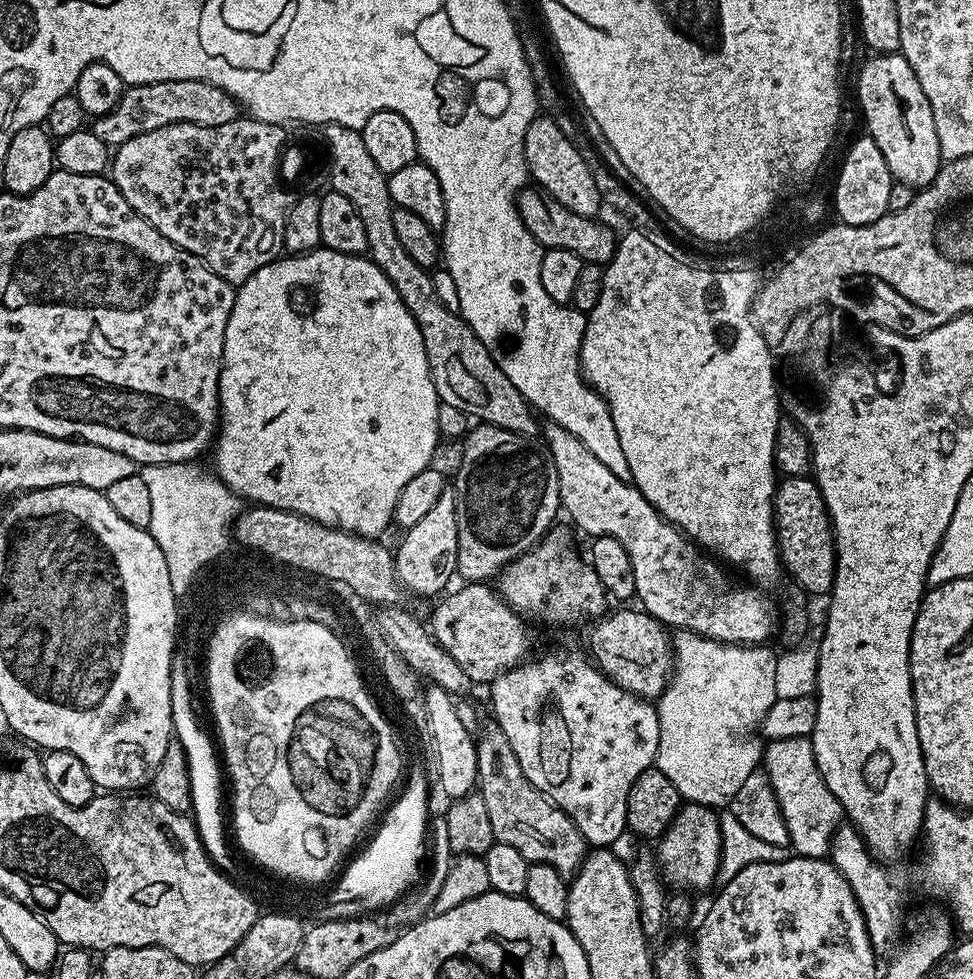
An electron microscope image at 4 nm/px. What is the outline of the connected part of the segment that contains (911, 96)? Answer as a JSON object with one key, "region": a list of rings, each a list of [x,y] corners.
{"region":[[[876,54],[864,64],[860,72],[860,108],[864,111],[864,124],[867,135],[882,150],[882,158],[886,158],[886,166],[890,170],[893,181],[905,184],[913,190],[928,187],[934,182],[942,163],[938,146],[938,130],[934,126],[934,110],[930,110],[930,102],[926,94],[922,94],[922,86],[906,58],[899,54]]]}

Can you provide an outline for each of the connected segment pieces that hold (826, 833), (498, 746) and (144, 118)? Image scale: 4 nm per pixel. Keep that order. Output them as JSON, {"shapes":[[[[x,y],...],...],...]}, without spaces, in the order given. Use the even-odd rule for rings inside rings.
{"shapes":[[[[789,736],[771,741],[763,749],[762,768],[768,771],[768,780],[776,791],[774,796],[788,828],[791,847],[801,856],[823,857],[829,851],[836,829],[841,827],[842,809],[816,768],[811,739]]],[[[489,722],[484,728],[484,737],[476,740],[476,757],[478,758],[478,770],[476,771],[476,783],[478,794],[482,802],[486,802],[486,814],[490,814],[490,830],[493,841],[497,844],[514,846],[514,850],[522,853],[529,864],[549,864],[554,870],[568,874],[573,871],[574,862],[579,862],[586,855],[586,841],[584,835],[576,829],[576,823],[557,808],[547,796],[541,794],[533,784],[522,774],[522,765],[518,763],[518,754],[514,754],[514,746],[510,746],[510,738],[502,734],[502,726],[495,722]]],[[[167,80],[153,84],[134,84],[125,87],[122,98],[114,110],[95,117],[90,129],[109,146],[125,144],[138,134],[150,130],[162,130],[171,124],[197,124],[198,126],[226,126],[226,122],[237,119],[242,108],[236,97],[226,90],[201,80]]]]}

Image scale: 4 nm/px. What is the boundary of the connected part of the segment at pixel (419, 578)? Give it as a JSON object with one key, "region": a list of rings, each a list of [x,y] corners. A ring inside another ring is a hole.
{"region":[[[446,490],[442,498],[438,498],[438,503],[401,536],[404,537],[401,538],[400,545],[395,545],[394,548],[397,580],[416,596],[439,597],[449,587],[447,584],[451,582],[452,576],[457,575],[458,518],[455,491]]]}

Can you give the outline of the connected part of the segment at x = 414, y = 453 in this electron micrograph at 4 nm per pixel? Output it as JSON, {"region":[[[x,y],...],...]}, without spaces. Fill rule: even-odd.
{"region":[[[323,246],[313,252],[288,254],[262,266],[262,270],[236,288],[234,310],[230,310],[230,322],[226,322],[224,361],[220,367],[220,423],[214,441],[214,472],[230,491],[245,501],[256,506],[281,508],[358,536],[383,537],[383,532],[388,524],[390,528],[396,515],[402,486],[406,486],[414,474],[422,474],[422,470],[433,463],[432,455],[440,440],[440,411],[442,405],[426,362],[426,346],[422,346],[418,322],[414,322],[402,298],[398,298],[398,290],[394,290],[390,278],[386,278],[384,271],[367,255],[351,256]]]}

